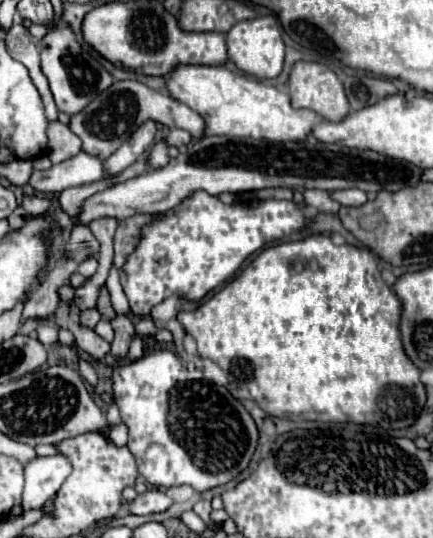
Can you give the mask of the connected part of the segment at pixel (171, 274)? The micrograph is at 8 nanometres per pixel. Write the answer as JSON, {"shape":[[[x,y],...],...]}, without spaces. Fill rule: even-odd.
{"shape":[[[203,190],[191,192],[181,204],[153,216],[153,220],[141,228],[135,252],[131,252],[119,268],[131,312],[147,318],[151,308],[171,294],[199,302],[231,278],[249,254],[293,232],[301,232],[313,220],[305,210],[305,204],[295,204],[293,200],[259,200],[257,206],[247,206],[223,204]]]}

